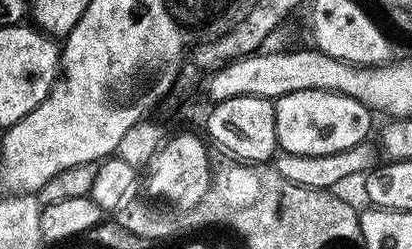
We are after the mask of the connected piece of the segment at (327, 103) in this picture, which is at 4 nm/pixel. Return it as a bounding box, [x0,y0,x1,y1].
[275,90,373,157]

